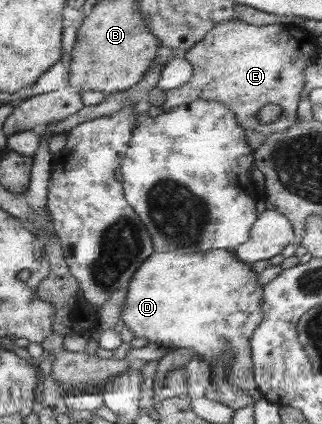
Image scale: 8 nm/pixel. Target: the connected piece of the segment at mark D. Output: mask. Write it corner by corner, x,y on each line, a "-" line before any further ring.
222,249
204,253
154,253
136,272
128,285
124,308
121,311
119,325
134,331
135,337
146,338
150,343
162,345
164,349
192,349
200,359
215,361
225,351
231,353
231,364
226,375
232,385
246,391
255,402
263,398
255,380
255,363
253,360
252,336
264,322
265,285
258,281
258,272
251,264
238,259
233,251

